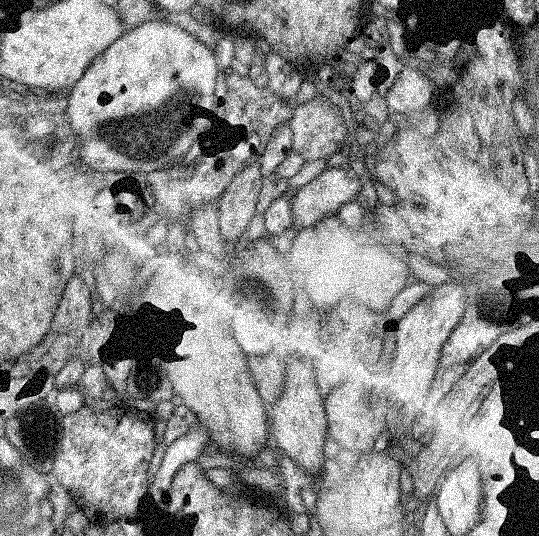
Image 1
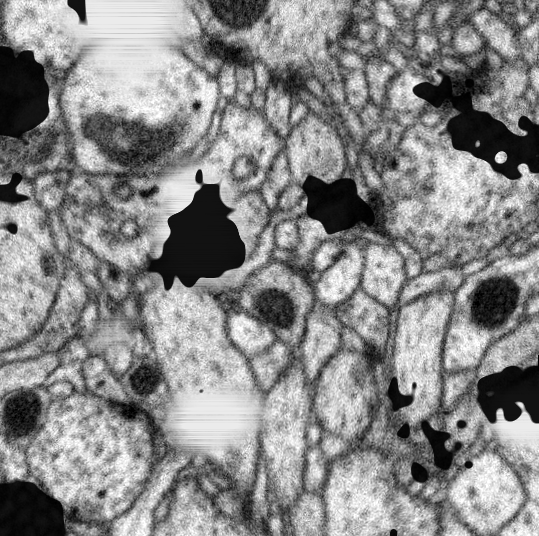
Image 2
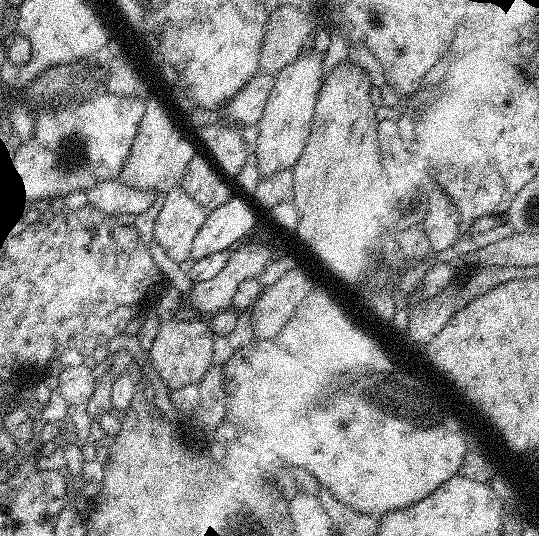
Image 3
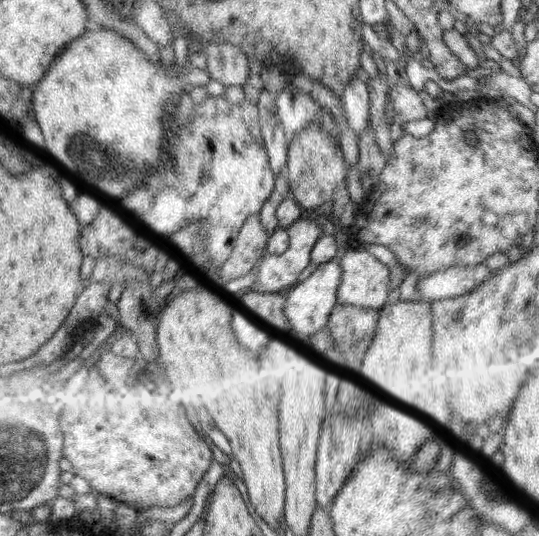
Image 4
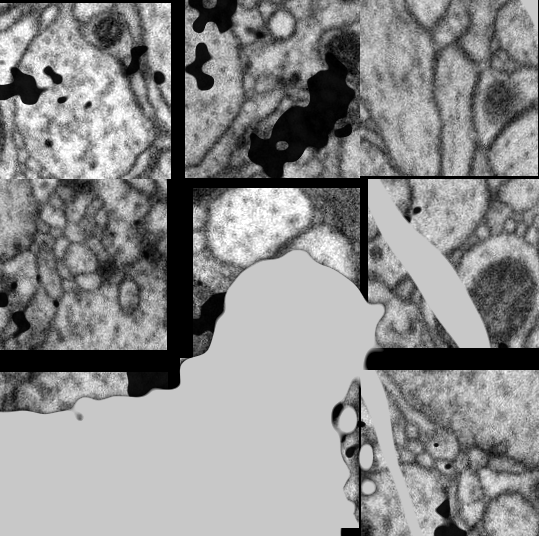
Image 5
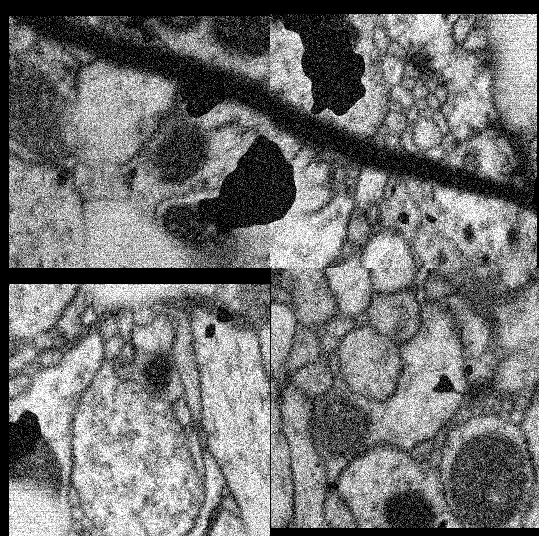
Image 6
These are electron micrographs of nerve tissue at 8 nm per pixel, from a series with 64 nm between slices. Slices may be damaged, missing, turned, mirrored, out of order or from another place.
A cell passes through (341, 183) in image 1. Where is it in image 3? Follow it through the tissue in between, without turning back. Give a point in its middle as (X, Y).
(213, 294)

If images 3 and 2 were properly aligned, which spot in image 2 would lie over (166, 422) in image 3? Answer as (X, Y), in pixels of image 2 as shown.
(308, 85)

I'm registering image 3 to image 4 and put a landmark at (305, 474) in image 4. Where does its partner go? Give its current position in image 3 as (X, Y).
(282, 94)

